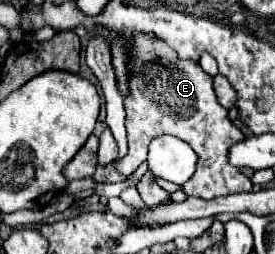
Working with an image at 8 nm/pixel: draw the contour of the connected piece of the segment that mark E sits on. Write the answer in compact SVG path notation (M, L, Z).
M131 33L131 59L129 59L129 95L125 97L125 127L129 151L123 159L115 159L115 169L129 177L145 159L149 143L159 135L175 135L191 145L197 153L197 171L181 187L185 195L195 195L201 199L213 199L219 195L251 191L253 183L239 167L227 163L227 151L233 143L241 143L245 133L233 125L229 119L229 109L225 109L213 91L213 79L193 61L177 59L177 53L167 47L161 39L149 39L143 33Z

